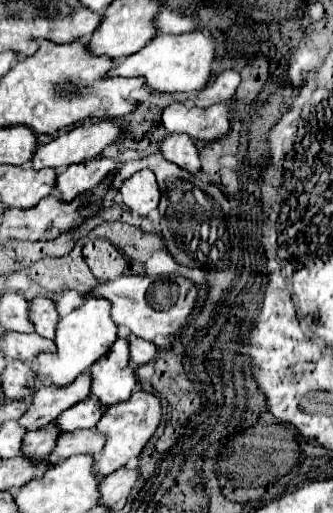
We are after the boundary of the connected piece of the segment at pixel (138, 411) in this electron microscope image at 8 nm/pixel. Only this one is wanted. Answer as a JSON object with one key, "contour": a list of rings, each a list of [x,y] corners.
{"contour":[[[135,391],[131,395],[131,399],[121,401],[117,405],[113,405],[95,425],[95,429],[105,435],[105,447],[99,455],[95,455],[95,465],[93,471],[101,477],[111,475],[113,471],[117,471],[119,467],[129,465],[133,459],[139,457],[139,453],[143,451],[145,443],[151,439],[151,435],[155,433],[159,421],[161,421],[161,401],[157,395],[153,393],[145,393],[145,391]]]}

